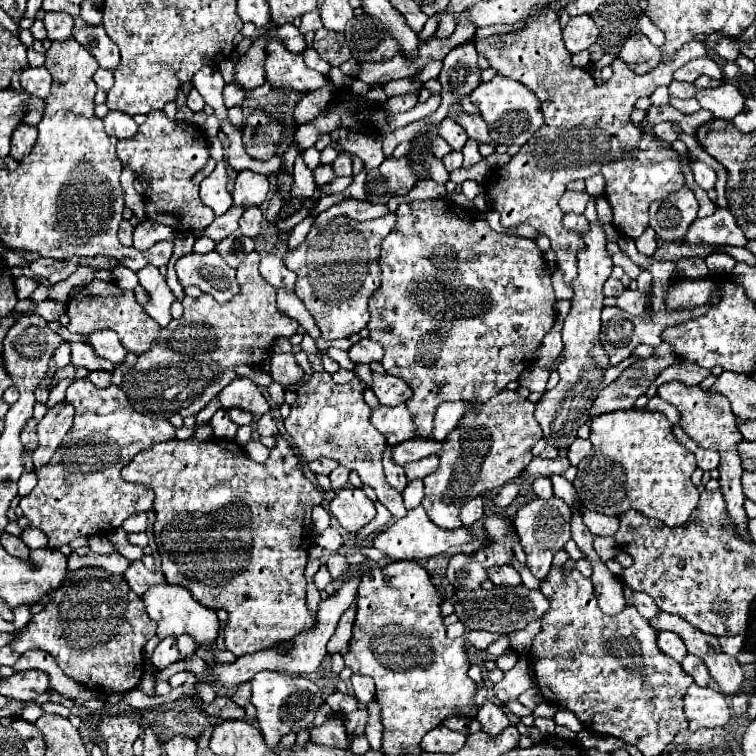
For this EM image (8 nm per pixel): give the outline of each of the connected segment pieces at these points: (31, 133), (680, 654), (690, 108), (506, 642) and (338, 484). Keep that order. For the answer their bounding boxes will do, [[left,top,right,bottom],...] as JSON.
[[10,124,38,162],[658,632,688,662],[670,97,701,114],[486,634,510,656],[328,466,348,488]]

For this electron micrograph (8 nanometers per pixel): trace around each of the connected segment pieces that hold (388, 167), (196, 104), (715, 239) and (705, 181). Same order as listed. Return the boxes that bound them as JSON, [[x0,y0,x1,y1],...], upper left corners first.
[[366,158,416,204],[186,88,204,112],[686,208,746,246],[692,160,716,192]]

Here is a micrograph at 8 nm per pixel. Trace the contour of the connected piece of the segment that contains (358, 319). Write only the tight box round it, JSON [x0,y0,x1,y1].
[284,214,396,340]

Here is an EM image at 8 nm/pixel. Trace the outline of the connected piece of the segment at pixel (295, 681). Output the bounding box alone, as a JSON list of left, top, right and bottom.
[252,672,324,750]

